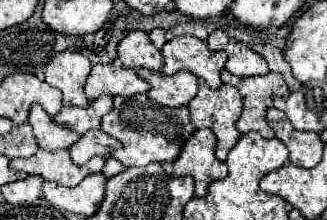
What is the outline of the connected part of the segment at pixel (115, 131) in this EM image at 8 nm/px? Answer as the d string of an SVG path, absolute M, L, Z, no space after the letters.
M146 93L132 95L132 97L114 97L114 107L104 115L102 125L100 125L110 137L118 139L122 147L112 151L110 157L118 159L124 167L146 167L152 161L164 163L164 161L174 161L180 153L182 143L190 137L194 131L194 125L188 117L188 107L160 107L148 99Z

